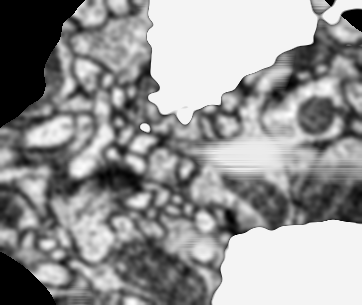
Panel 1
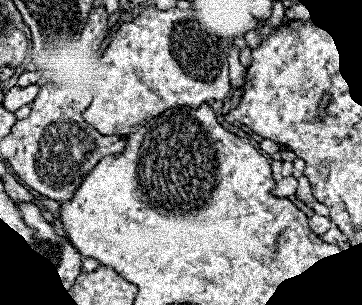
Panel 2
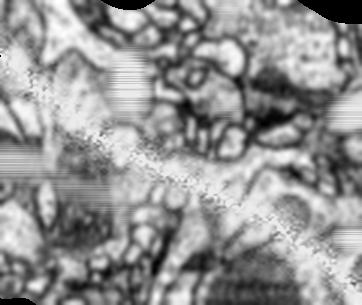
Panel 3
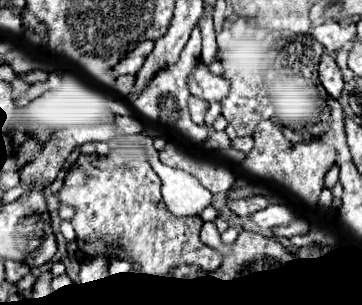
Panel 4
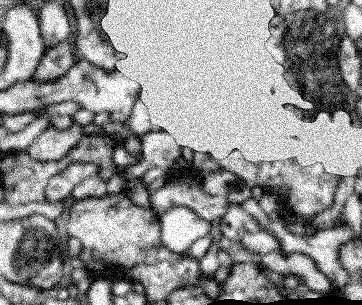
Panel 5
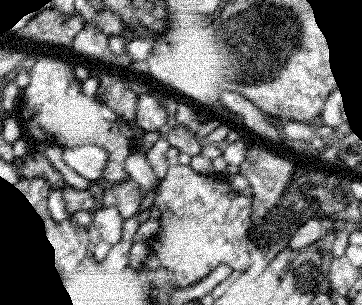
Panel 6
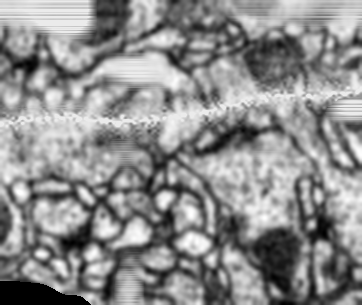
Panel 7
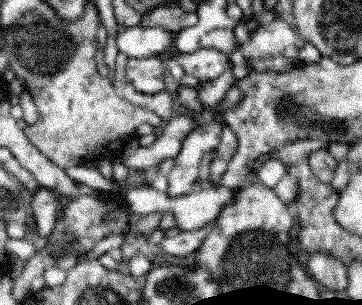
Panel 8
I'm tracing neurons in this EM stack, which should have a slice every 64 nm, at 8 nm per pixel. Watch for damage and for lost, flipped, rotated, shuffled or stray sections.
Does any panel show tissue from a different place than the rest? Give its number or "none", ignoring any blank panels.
2

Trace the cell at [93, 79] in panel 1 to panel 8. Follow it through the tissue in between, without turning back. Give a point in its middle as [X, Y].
[169, 16]

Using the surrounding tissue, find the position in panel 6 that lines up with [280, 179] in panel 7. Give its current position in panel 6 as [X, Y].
[214, 244]

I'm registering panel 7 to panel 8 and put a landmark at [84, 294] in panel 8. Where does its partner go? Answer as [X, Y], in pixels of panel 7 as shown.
[268, 6]

